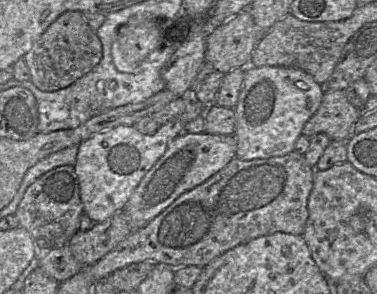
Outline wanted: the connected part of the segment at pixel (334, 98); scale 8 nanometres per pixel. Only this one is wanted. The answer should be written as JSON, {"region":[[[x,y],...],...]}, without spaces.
{"region":[[[325,90],[320,106],[302,129],[302,135],[311,138],[316,134],[326,134],[331,140],[348,140],[353,134],[353,126],[361,116],[361,111],[346,98],[345,90]]]}

